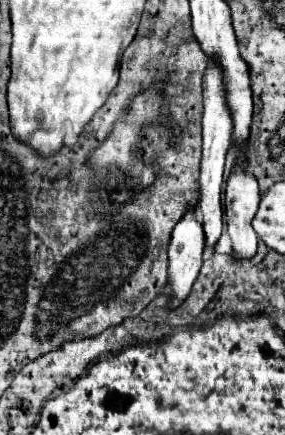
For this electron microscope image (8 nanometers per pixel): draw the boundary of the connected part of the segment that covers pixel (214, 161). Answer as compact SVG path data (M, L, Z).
M208 64L204 74L204 116L202 116L202 164L200 164L200 212L202 212L202 228L206 236L206 246L216 246L222 236L222 176L224 176L224 160L226 152L232 144L232 116L224 102L224 82L220 66Z

